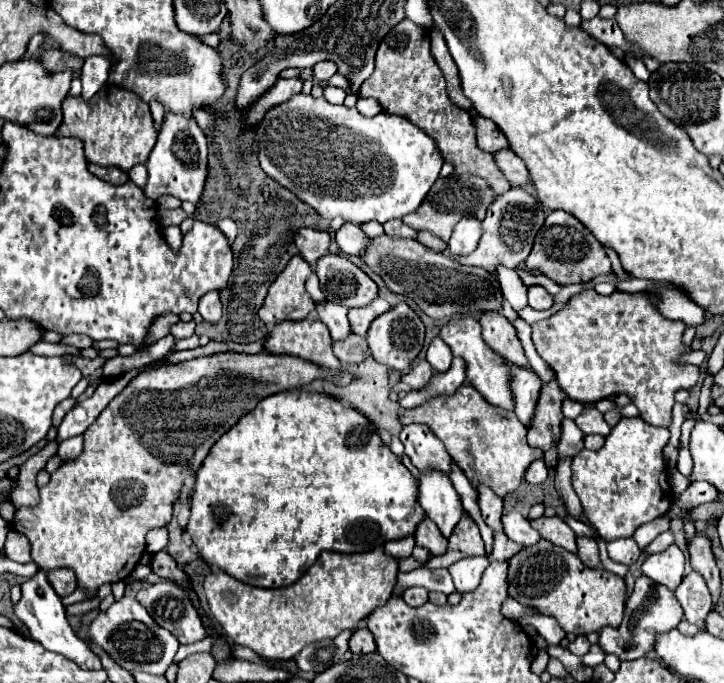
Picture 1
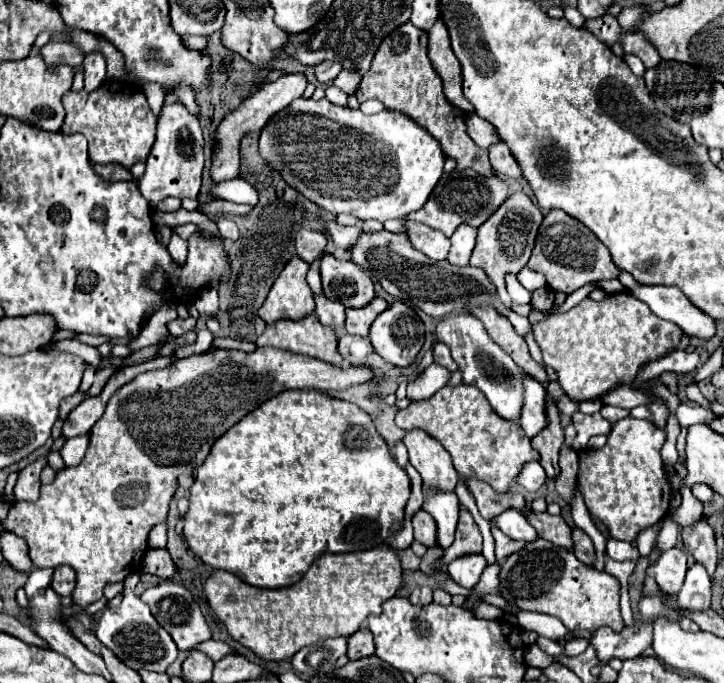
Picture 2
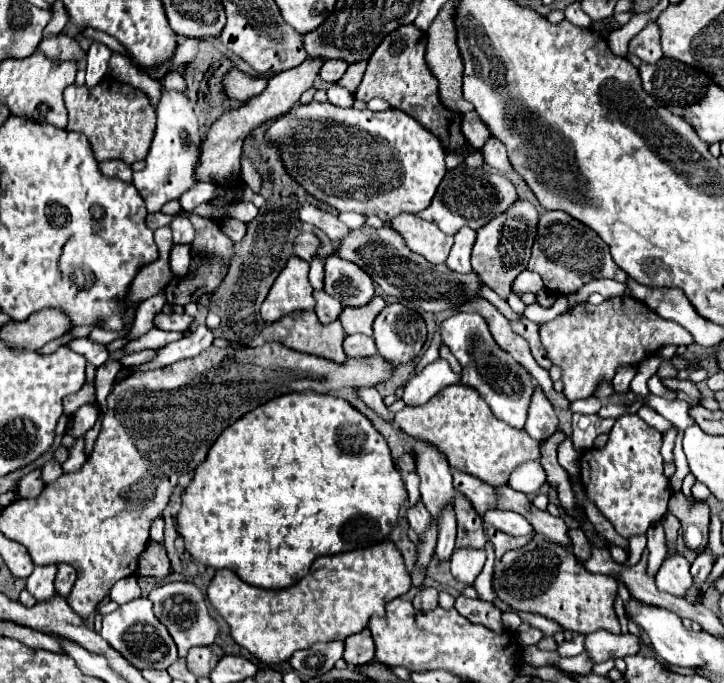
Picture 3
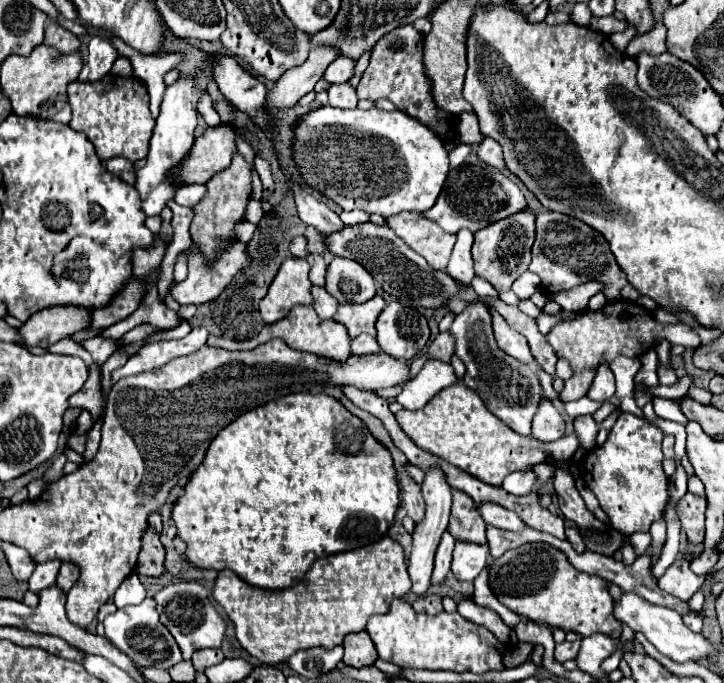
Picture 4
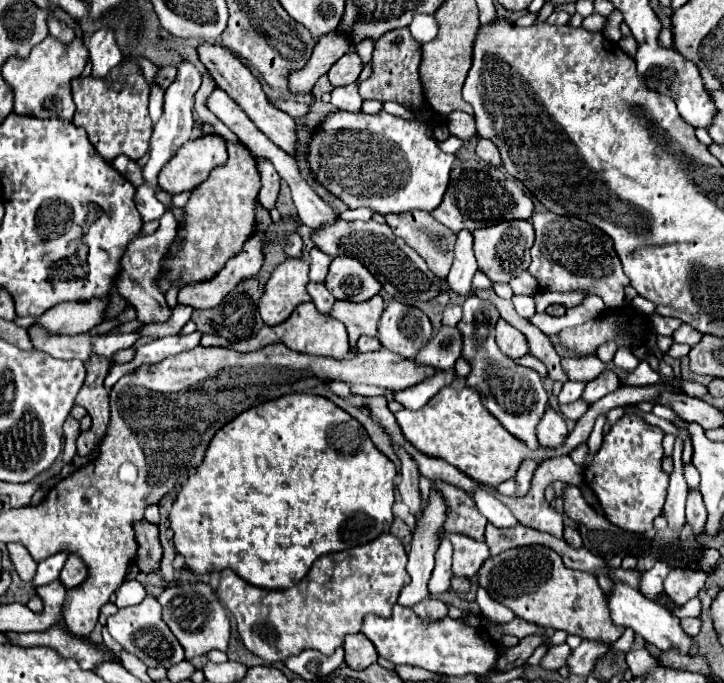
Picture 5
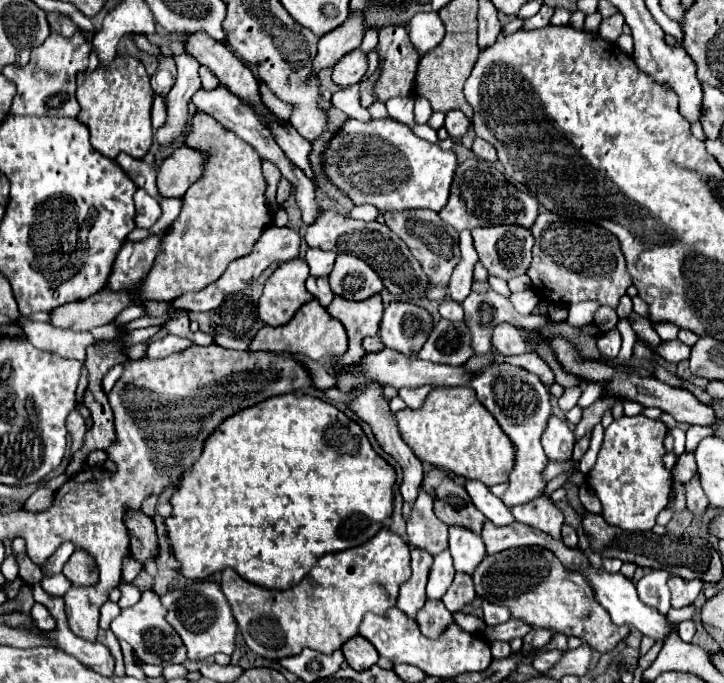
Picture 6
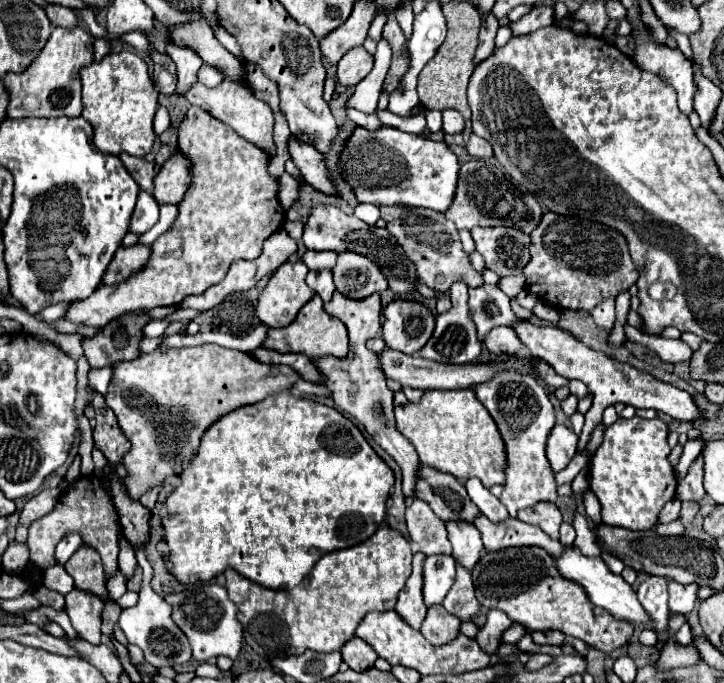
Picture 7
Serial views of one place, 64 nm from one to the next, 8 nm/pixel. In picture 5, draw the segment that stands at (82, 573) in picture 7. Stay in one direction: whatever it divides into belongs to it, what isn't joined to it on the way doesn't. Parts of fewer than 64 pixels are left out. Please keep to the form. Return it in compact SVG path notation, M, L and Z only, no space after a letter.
M70 556L60 572L60 580L64 582L66 588L76 588L78 584L82 584L88 578L88 568L86 564L78 558L78 556Z

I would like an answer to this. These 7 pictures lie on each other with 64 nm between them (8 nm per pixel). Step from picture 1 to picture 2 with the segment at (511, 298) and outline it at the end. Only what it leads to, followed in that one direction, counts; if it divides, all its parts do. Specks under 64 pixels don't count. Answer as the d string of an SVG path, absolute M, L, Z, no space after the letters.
M508 276L508 284L506 286L508 286L508 294L512 296L514 302L518 302L518 304L530 304L532 294L526 288L520 286L520 282L516 280L516 276Z

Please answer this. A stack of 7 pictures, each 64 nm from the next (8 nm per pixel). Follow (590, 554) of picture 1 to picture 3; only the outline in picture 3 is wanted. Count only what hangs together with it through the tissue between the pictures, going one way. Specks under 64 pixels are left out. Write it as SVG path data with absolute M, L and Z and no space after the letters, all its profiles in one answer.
M580 528L576 530L568 530L568 536L572 540L572 552L578 560L586 560L590 556L590 550L592 546L588 544L588 538L584 536L584 532L580 532Z

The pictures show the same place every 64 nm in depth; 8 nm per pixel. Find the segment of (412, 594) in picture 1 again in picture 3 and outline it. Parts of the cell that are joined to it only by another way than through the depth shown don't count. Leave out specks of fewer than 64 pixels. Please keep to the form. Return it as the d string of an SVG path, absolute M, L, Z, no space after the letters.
M422 588L416 598L412 600L416 610L434 610L438 608L438 590L434 588Z

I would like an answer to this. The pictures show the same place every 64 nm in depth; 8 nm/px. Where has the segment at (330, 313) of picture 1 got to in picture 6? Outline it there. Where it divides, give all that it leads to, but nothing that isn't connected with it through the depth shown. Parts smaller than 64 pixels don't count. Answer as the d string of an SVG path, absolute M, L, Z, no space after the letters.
M310 276L308 280L306 280L306 288L308 288L308 292L316 298L316 300L320 300L320 304L326 308L330 302L332 302L332 298L334 298L334 292L332 292L332 288L330 288L330 284L328 284L328 276L320 276L320 278L314 278L314 276Z

